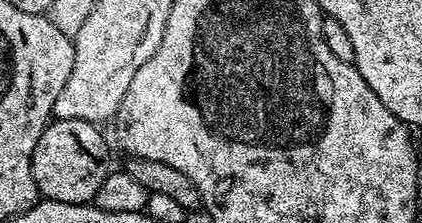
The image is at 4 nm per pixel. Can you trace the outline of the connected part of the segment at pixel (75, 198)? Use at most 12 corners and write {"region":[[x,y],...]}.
{"region":[[54,119],[30,156],[45,200],[93,202],[112,172],[95,122]]}

